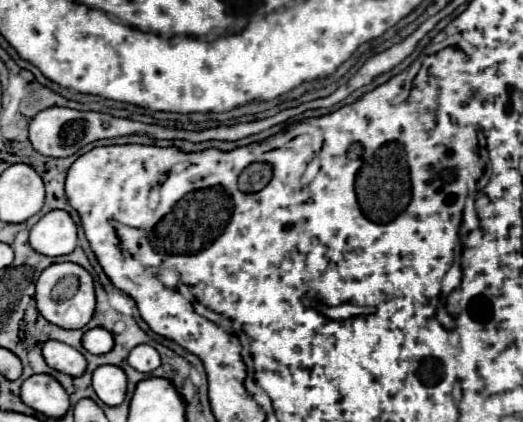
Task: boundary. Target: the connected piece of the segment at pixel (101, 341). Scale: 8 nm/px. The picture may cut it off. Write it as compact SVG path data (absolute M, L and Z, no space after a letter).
M93 328L83 334L83 348L91 354L107 354L113 348L113 336L105 328Z

